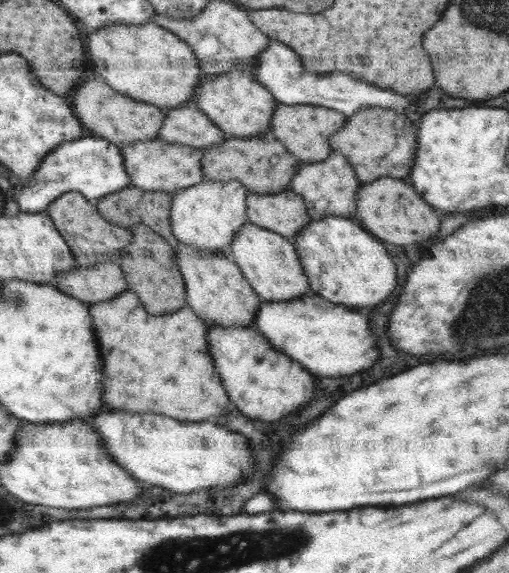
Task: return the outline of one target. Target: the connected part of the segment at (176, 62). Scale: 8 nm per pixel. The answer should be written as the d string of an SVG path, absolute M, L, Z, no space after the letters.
M151 21L147 24L118 22L89 32L87 50L96 73L103 77L107 86L161 110L175 109L191 102L195 95L193 91L203 77L192 48L170 30Z

